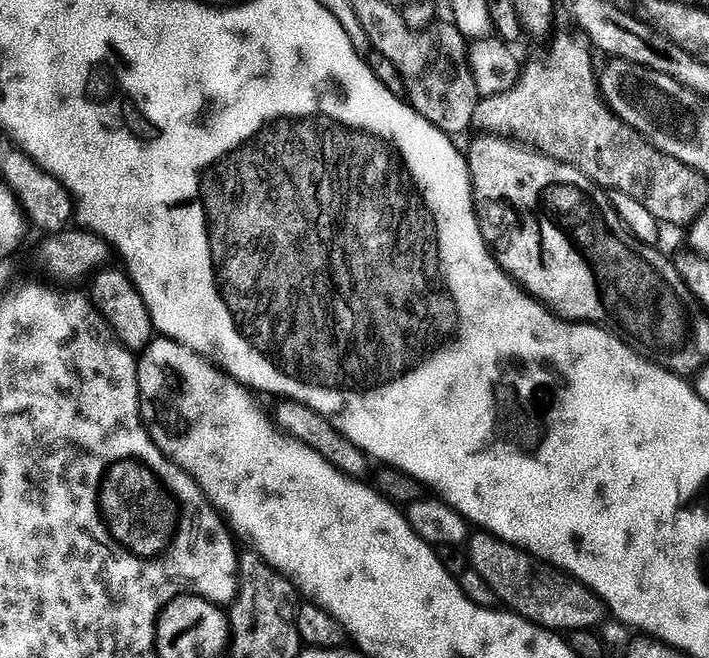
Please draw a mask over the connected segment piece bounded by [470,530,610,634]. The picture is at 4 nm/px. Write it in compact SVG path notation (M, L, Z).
M480 530L472 540L470 551L471 571L477 572L494 590L497 601L525 620L547 628L557 634L571 634L599 629L600 623L610 616L608 605L580 581L561 572L543 560L531 556L514 544L497 540L495 536Z

